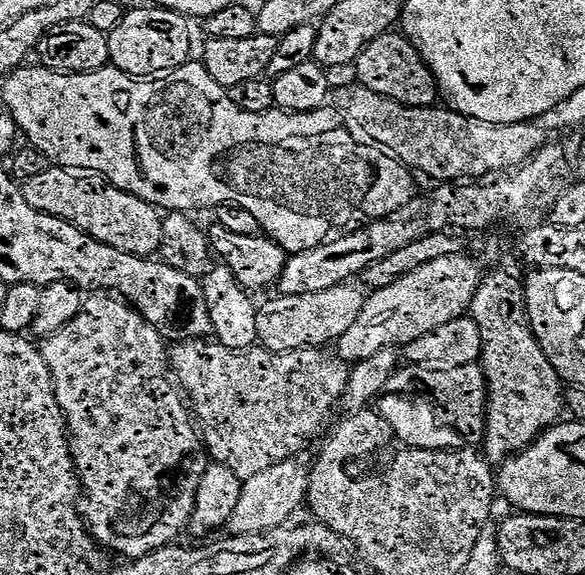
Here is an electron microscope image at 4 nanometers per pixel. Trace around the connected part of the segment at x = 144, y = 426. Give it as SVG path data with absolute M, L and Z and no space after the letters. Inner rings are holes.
M93 295L90 296L81 306L81 312L57 334L44 338L43 352L51 375L53 376L53 386L57 395L57 402L61 410L65 412L65 422L71 438L71 448L73 450L73 462L78 477L81 479L84 496L89 497L89 517L87 513L87 528L93 538L100 546L114 549L117 553L129 557L125 559L136 559L146 557L148 553L159 551L165 545L172 545L178 540L177 536L181 532L185 533L189 528L189 521L196 507L196 496L199 495L200 483L208 471L211 458L207 452L207 446L195 424L194 414L183 396L176 380L171 376L171 366L169 363L169 349L167 342L162 337L161 332L143 315L139 315L137 310L128 301L116 295Z

